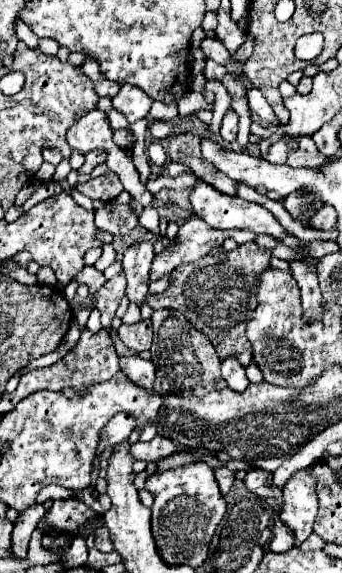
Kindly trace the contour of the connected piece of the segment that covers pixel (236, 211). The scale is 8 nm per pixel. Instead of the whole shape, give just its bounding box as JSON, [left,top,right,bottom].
[191,181,319,271]

